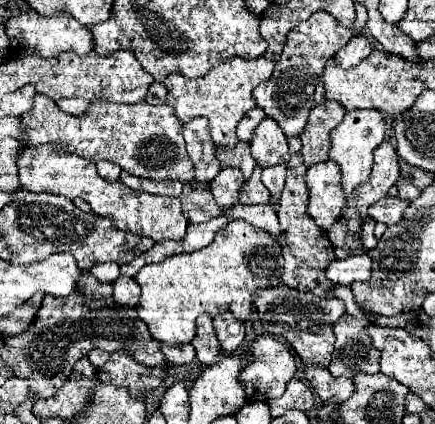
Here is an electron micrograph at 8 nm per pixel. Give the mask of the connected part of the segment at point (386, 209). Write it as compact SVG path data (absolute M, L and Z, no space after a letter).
M383 197L381 201L377 201L375 205L369 207L369 217L375 219L377 223L385 223L385 225L395 225L401 221L403 211L409 203L399 199L399 197Z

